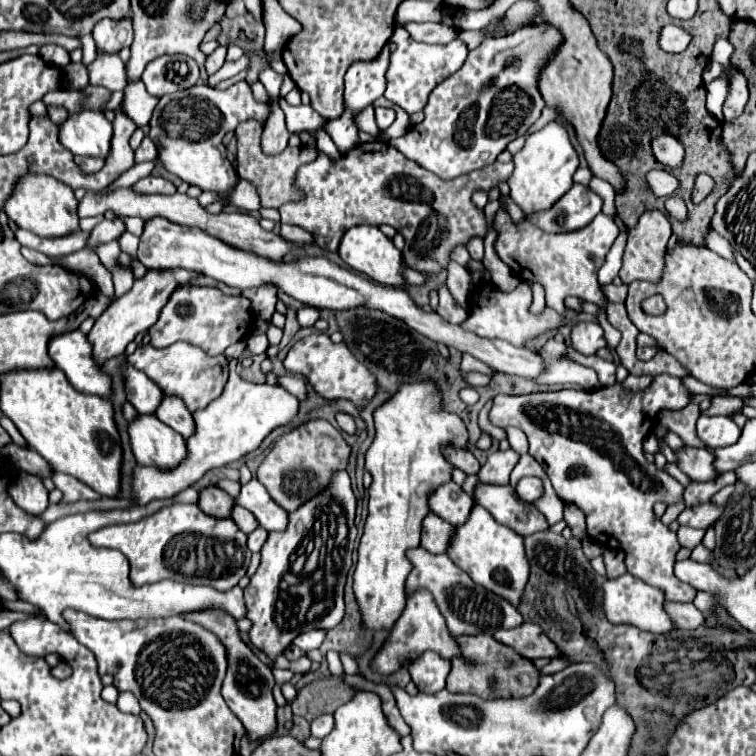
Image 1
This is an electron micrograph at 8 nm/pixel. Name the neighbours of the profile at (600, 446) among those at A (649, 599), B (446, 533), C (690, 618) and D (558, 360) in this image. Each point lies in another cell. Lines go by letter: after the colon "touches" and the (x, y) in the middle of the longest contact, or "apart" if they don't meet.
A: touches (648, 584)
B: apart
C: touches (678, 601)
D: touches (578, 387)

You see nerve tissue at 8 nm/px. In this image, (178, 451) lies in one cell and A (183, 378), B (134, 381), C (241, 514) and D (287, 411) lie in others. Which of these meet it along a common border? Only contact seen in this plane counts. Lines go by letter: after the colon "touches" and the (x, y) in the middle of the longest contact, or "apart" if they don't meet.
A: apart
B: touches (148, 414)
C: apart
D: touches (169, 469)

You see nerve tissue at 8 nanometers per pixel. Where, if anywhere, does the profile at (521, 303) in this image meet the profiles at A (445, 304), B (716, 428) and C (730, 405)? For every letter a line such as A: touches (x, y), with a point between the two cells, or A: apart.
A: touches (464, 317)
B: apart
C: apart

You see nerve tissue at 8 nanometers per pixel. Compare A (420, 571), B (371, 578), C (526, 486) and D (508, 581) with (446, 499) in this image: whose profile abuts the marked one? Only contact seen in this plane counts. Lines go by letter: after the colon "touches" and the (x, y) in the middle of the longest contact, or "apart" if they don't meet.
A: apart
B: touches (433, 491)
C: apart
D: touches (468, 517)

